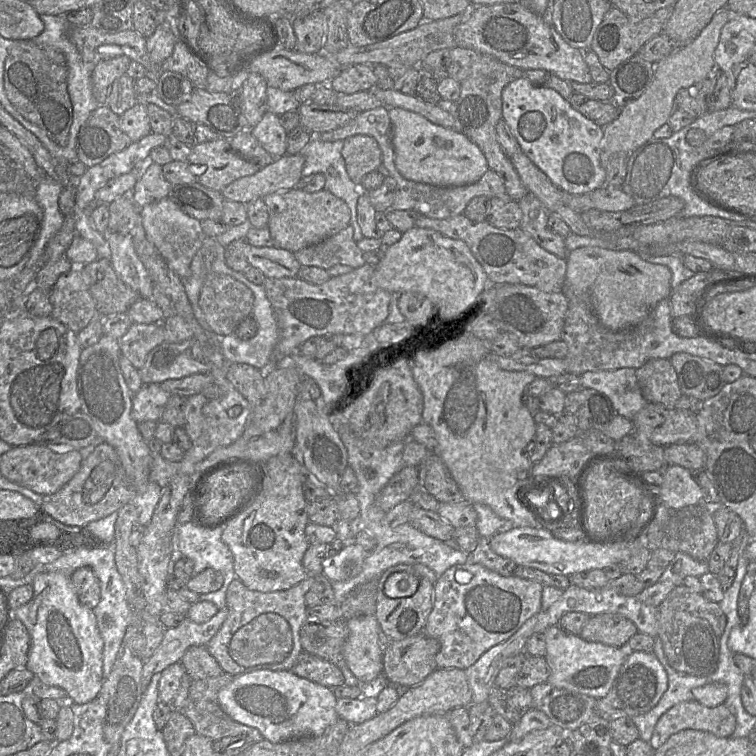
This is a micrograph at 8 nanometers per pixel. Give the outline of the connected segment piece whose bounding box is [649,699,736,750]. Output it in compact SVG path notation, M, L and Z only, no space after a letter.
M693 699L667 710L656 723L649 743L657 750L671 735L685 729L706 731L725 738L730 737L735 728L736 717L724 703L707 707Z

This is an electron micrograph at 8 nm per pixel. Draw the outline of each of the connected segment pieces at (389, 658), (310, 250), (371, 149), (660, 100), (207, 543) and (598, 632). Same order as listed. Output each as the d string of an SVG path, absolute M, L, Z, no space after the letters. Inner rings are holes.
M422 633L402 640L391 640L383 651L385 681L400 689L420 684L438 669L436 655L440 642Z
M349 225L334 236L303 248L294 255L302 266L328 270L338 264L359 268L366 263L363 253L354 240L353 227Z
M357 134L343 140L342 157L350 179L359 185L370 172L382 165L382 151L369 135Z
M726 7L721 9L693 42L677 48L670 55L653 64L653 78L644 93L621 108L619 116L614 121L602 127L603 138L600 143L602 153L630 155L653 138L653 133L667 123L675 109L675 97L680 90L692 87L713 75L716 71L714 54L720 33L731 17L732 14Z
M191 520L183 524L177 524L173 531L173 551L175 550L176 554L182 554L194 562L194 575L201 573L207 568L219 570L223 574L224 583L219 590L199 595L199 600L212 602L219 610L226 607L227 589L230 583L236 579L233 554L222 540L224 528L225 526L212 530L205 529L196 525Z
M601 613L590 617L579 636L588 642L626 648L628 640L638 632L627 618L616 613Z

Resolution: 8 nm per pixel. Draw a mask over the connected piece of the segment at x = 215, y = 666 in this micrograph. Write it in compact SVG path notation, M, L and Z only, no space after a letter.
M191 646L184 653L181 664L192 681L217 677L223 673L216 659L206 646Z

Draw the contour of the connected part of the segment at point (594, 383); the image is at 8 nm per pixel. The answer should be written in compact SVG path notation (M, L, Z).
M620 368L580 375L580 388L591 388L606 395L612 403L615 415L632 421L647 404L638 384L636 369Z

